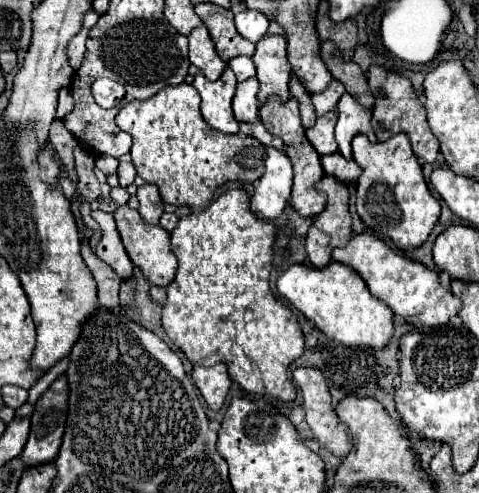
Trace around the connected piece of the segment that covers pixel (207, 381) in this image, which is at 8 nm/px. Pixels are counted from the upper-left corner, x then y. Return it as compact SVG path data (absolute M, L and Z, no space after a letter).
M217 363L213 367L193 367L191 377L193 377L197 389L201 391L203 399L207 401L207 407L213 411L219 411L223 407L229 387L231 387L227 367L223 363Z

